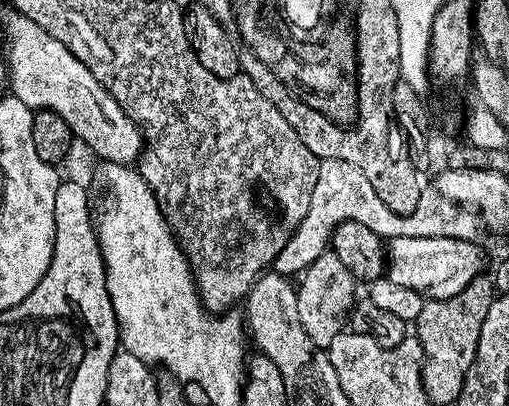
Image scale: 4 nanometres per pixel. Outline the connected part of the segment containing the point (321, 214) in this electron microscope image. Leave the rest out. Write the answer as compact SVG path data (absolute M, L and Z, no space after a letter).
M342 159L321 160L320 178L316 184L316 199L310 203L310 211L306 219L289 237L286 247L277 255L274 262L275 272L281 275L303 274L318 255L322 255L330 245L332 232L344 221L366 223L370 231L374 231L382 239L405 237L406 239L438 239L453 237L466 241L476 241L482 226L479 217L464 205L456 205L446 195L442 195L434 187L423 190L418 199L418 207L408 217L398 215L378 199L374 187L370 187L370 179L358 167L346 163Z

